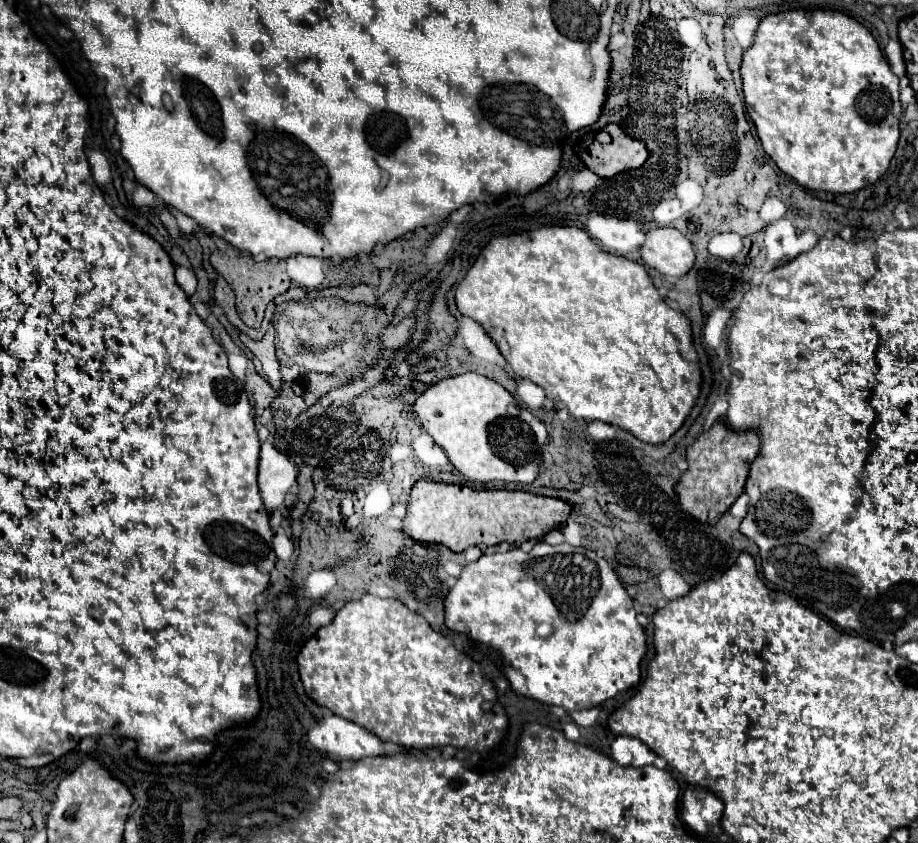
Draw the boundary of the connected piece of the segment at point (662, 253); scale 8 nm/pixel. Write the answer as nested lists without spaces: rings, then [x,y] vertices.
[[[654,228],[646,234],[640,250],[646,266],[658,270],[662,276],[686,276],[694,268],[694,246],[676,228]]]

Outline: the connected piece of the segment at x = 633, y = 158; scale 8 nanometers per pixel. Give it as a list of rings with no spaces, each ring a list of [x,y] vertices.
[[[608,124],[608,134],[614,138],[610,144],[594,140],[586,150],[578,148],[580,160],[598,176],[612,178],[626,170],[636,170],[648,160],[644,142],[628,136],[618,124]]]

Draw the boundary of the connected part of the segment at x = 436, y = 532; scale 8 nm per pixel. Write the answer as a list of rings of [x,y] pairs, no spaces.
[[[420,480],[414,484],[412,494],[408,498],[408,512],[404,518],[404,532],[414,538],[416,542],[436,542],[448,546],[452,552],[462,552],[468,546],[478,546],[480,550],[486,550],[488,546],[496,546],[502,542],[510,544],[522,544],[532,538],[544,538],[554,528],[560,528],[566,524],[568,516],[572,512],[572,504],[560,498],[546,498],[546,496],[534,496],[524,490],[508,492],[508,490],[472,490],[466,486],[456,484],[442,484],[442,482],[428,482]]]

